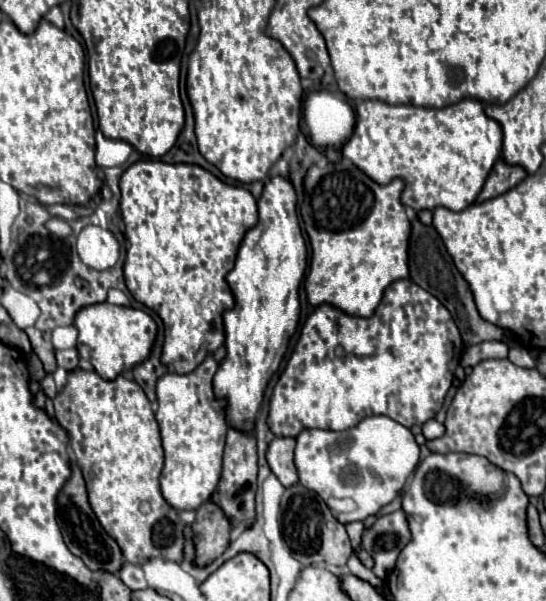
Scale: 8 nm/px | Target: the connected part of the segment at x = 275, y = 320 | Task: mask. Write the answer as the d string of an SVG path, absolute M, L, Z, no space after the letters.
M277 176L271 178L263 194L259 198L259 222L245 234L245 240L239 246L237 260L233 270L227 274L227 282L235 296L235 308L223 314L223 326L225 326L225 356L219 362L219 370L213 376L213 392L215 398L225 400L225 420L227 426L239 432L251 432L255 428L255 416L263 400L265 386L269 378L277 372L289 338L297 330L299 322L299 284L305 276L307 268L307 246L301 234L301 226L297 220L297 196L289 180Z

